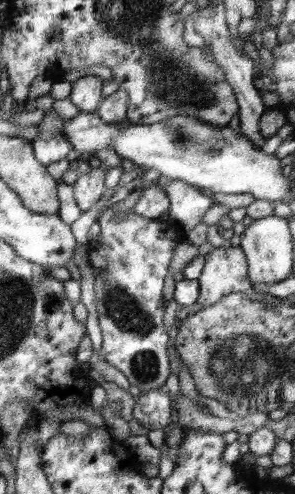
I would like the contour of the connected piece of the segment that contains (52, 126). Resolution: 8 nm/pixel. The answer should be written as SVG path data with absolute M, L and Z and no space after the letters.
M53 107L43 113L42 121L37 125L37 138L32 144L36 159L42 165L63 160L74 149L63 137L63 130L69 121L59 117Z

